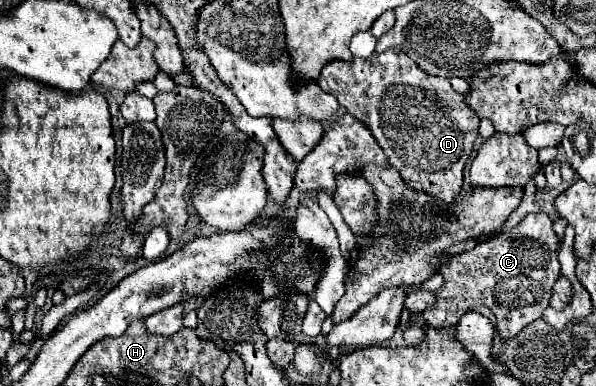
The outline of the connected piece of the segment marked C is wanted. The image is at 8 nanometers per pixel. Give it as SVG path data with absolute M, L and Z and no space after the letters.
M529 213L511 231L497 233L493 239L483 241L475 249L471 249L463 255L451 257L451 261L441 267L441 275L445 277L445 285L437 293L435 305L431 305L429 309L423 311L425 323L429 323L431 327L455 325L459 321L459 317L463 317L469 309L473 309L475 305L485 305L497 317L499 335L505 339L513 337L523 327L527 327L529 323L539 319L543 315L545 307L549 307L549 297L551 297L555 279L561 275L561 265L559 265L559 259L555 257L555 253L559 253L559 237L551 225L551 219L545 213Z

